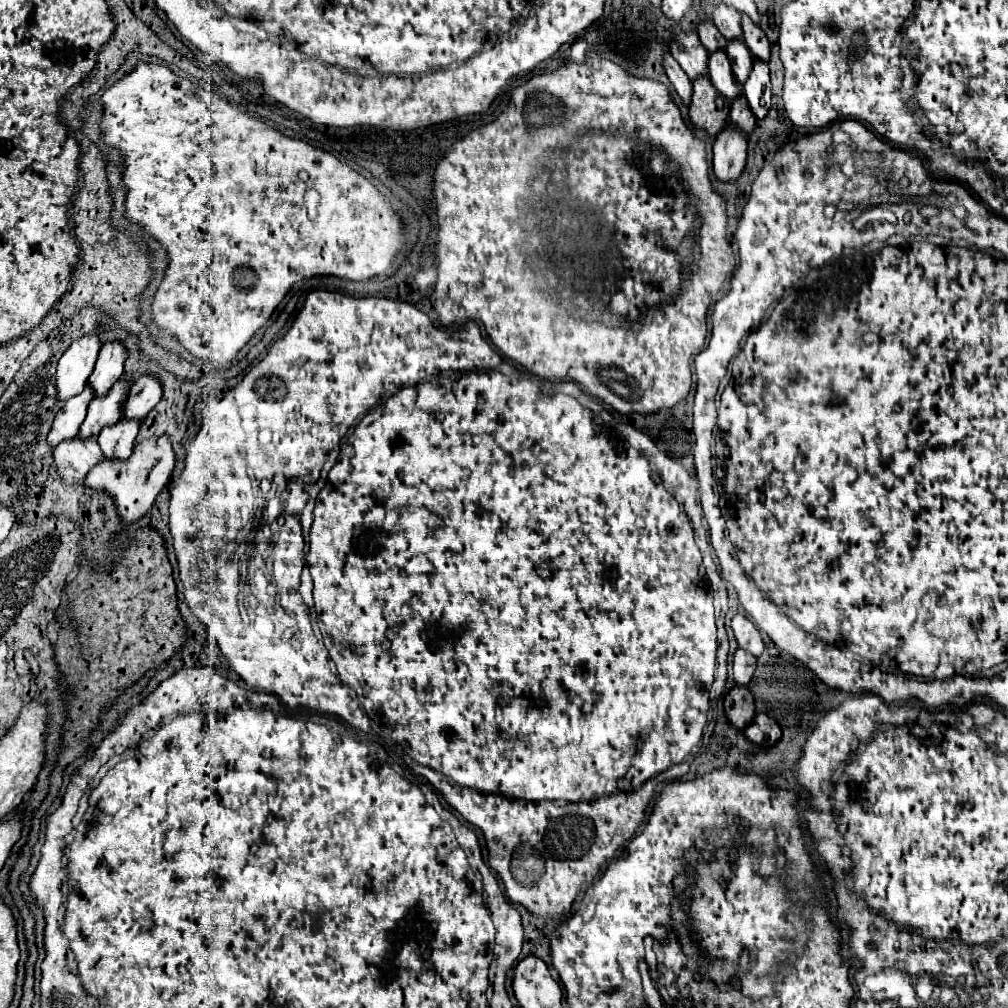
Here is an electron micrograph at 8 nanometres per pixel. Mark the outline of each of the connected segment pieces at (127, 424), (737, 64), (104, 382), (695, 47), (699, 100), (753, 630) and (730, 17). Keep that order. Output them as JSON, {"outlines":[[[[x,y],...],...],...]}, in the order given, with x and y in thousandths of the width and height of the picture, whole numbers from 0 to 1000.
{"outlines":[[[[119,415],[119,419],[105,423],[99,433],[97,440],[105,454],[127,454],[131,450],[133,437],[139,429],[141,417],[139,415]]],[[[720,42],[720,54],[724,58],[730,79],[734,83],[740,81],[744,67],[746,67],[746,54],[744,54],[742,46],[738,46],[738,42]]],[[[119,337],[101,341],[97,357],[95,357],[95,365],[93,365],[91,373],[87,375],[87,381],[91,383],[95,393],[105,391],[111,385],[111,381],[119,375],[119,371],[123,371],[125,355],[127,355],[125,343]]],[[[690,30],[671,34],[671,38],[665,42],[665,54],[673,60],[685,79],[690,79],[702,71],[702,50],[698,50]]],[[[694,77],[694,81],[687,81],[687,85],[685,121],[698,127],[704,135],[710,135],[722,121],[724,101],[706,85],[704,77]]],[[[730,609],[726,613],[726,625],[734,643],[746,647],[748,651],[752,651],[758,645],[758,637],[754,633],[752,623],[738,609]]],[[[712,4],[706,12],[706,20],[712,26],[712,30],[720,36],[720,38],[734,38],[736,36],[736,28],[734,28],[734,12],[726,10],[724,6]]]]}

